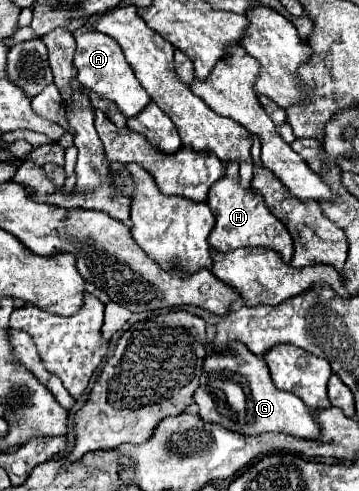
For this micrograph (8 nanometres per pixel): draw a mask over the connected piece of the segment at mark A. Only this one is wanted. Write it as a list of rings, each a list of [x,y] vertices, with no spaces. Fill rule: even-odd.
[[[77,29],[73,35],[77,41],[77,51],[75,51],[75,59],[73,59],[73,67],[77,71],[77,81],[87,91],[95,91],[101,99],[113,101],[127,119],[141,113],[151,103],[151,97],[137,81],[137,77],[131,69],[131,65],[127,63],[119,43],[115,39],[111,39],[109,35],[103,35],[97,31]]]

